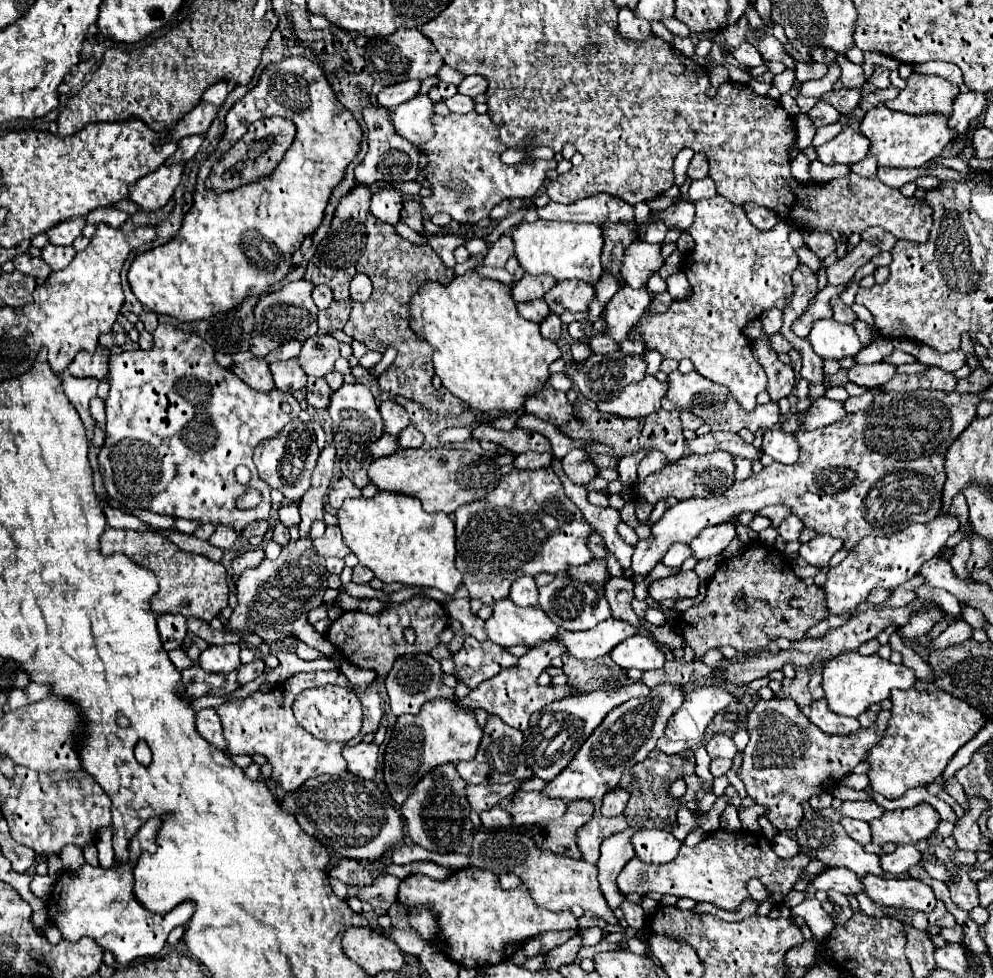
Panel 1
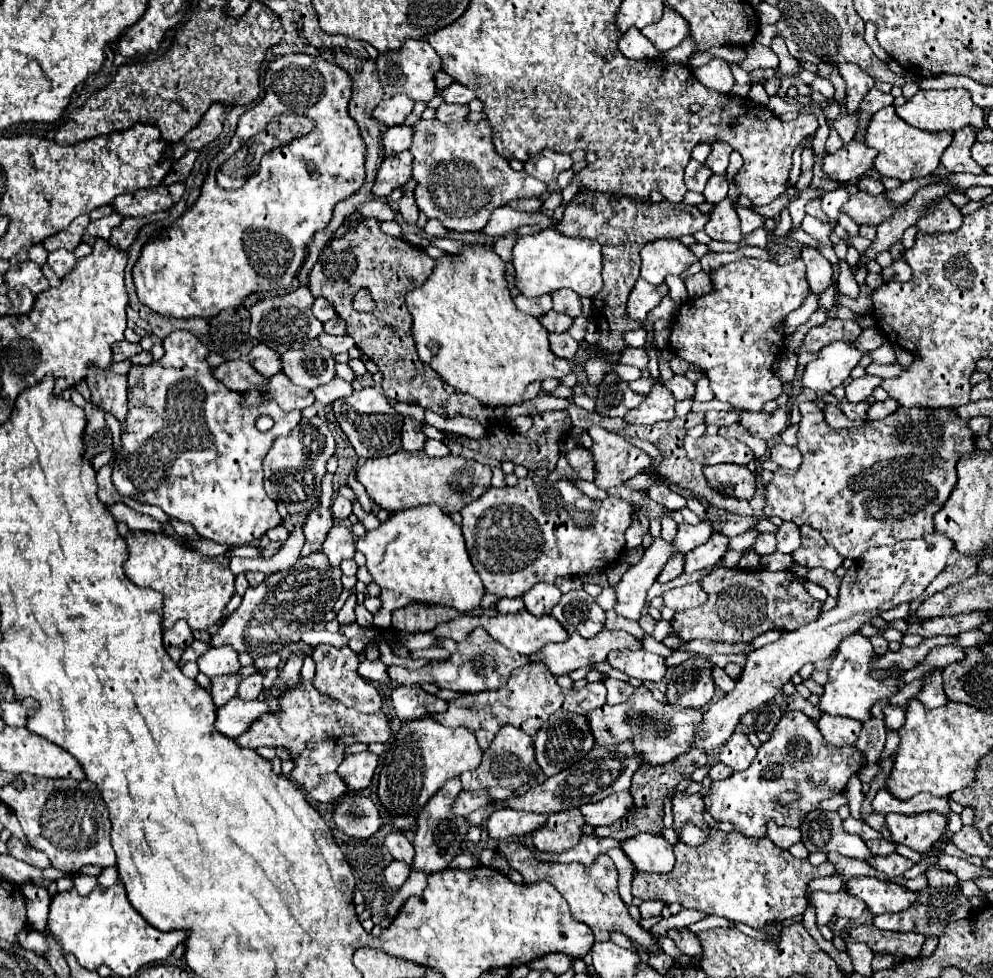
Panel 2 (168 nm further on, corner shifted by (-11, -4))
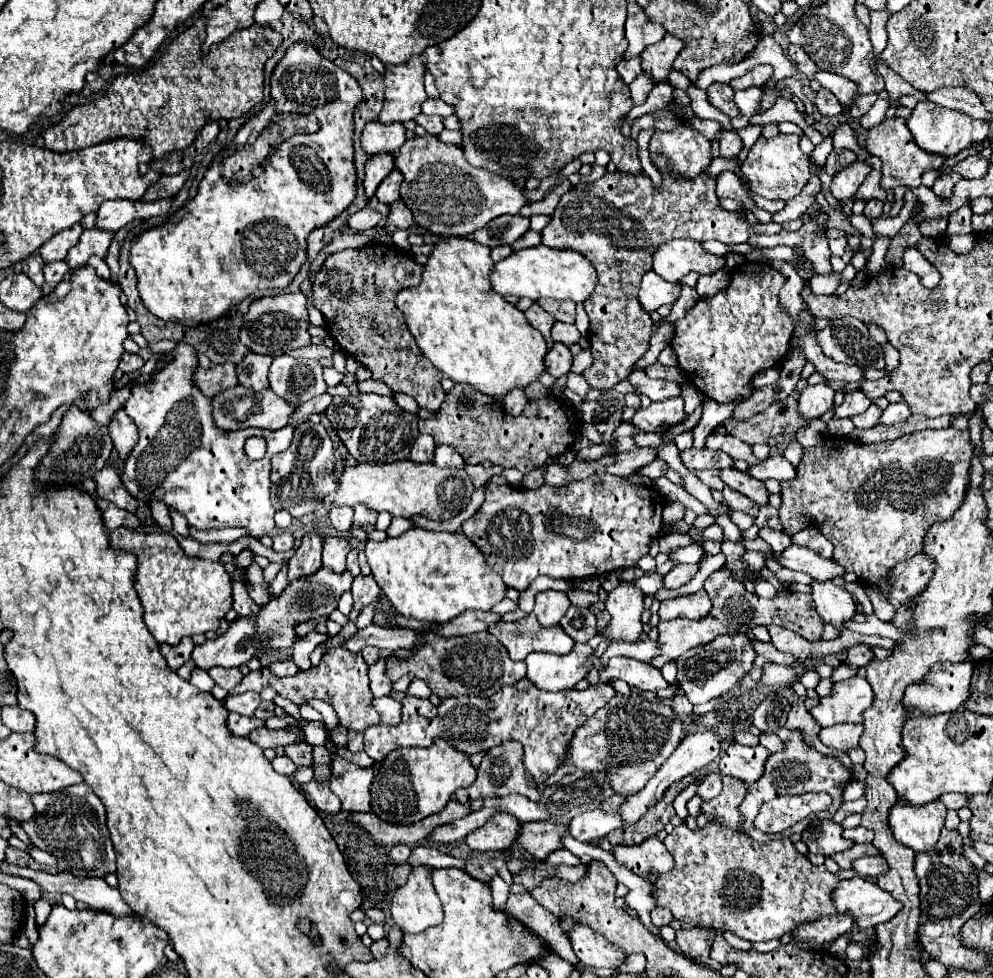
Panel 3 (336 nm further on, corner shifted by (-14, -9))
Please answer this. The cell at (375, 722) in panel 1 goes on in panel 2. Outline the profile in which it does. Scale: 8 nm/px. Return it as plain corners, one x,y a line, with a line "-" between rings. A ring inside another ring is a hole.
312,680
298,684
280,698
280,712
266,712
248,726
234,742
238,746
256,750
258,746
282,746
290,752
294,770
290,778
304,788
316,802
332,802
346,792
344,780
338,776
338,766
344,760
346,746
354,742
385,743
390,738
390,722
382,710
374,714
360,714
346,708
342,702
316,690

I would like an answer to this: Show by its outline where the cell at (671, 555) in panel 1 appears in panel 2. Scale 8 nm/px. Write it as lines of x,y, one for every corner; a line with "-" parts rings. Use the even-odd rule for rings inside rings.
676,556
672,558
672,562
668,562
666,570
662,570
662,574
656,578
658,582
670,582
674,578
678,578
684,572
684,556

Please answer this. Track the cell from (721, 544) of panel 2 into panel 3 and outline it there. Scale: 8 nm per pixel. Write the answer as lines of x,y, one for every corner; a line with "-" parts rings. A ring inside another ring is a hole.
697,563
695,565
677,565
677,567
673,567
667,575
663,575
663,587
665,589
679,589
679,587
687,585
693,579
693,575
697,573
697,569
699,569

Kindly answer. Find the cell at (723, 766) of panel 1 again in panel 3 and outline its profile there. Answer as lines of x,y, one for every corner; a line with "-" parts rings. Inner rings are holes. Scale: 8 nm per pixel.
709,773
705,777
705,781
699,785
697,789
697,795
703,799
703,801
709,801
713,797
717,797
721,793
721,783
719,783
719,773

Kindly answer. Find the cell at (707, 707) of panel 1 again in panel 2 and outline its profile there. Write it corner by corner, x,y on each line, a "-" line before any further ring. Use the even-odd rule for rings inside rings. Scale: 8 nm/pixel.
640,686
634,690
634,694
616,706
604,704
590,712
590,726
596,742
600,746
612,746
616,742
632,740
636,742
636,750
644,754
646,764
666,764
676,760
680,754
688,752
696,736
700,732
700,724
704,722
702,710
684,710
684,708
674,708
674,706
664,706
664,704
654,704
654,696
646,686

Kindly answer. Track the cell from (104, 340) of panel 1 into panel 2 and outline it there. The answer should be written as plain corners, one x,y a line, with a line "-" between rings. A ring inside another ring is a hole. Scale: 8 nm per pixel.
126,340
124,342
116,342
112,344
112,352
114,352
114,362
122,362
134,354
139,354
142,351
142,347
139,343
131,343

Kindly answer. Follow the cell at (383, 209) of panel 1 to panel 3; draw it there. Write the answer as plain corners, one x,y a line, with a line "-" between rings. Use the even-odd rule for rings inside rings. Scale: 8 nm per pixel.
363,207
361,211
357,211
355,215
347,217
347,225
353,233
363,233
369,231
373,227
377,227
377,223
381,221
381,215
377,211
373,211
371,207

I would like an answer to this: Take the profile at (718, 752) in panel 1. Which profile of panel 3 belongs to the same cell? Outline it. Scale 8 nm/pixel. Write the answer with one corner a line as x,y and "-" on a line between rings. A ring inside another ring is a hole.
739,743
729,745
719,759
719,771
737,777
753,785
765,771
765,761
771,753
763,745
743,747

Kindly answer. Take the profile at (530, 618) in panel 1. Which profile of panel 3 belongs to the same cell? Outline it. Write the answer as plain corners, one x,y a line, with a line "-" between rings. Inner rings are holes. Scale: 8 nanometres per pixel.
533,613
513,623
501,621
491,625
489,633
503,643
513,661
523,661
533,651
567,655
575,645
575,641
563,631
561,625
543,627

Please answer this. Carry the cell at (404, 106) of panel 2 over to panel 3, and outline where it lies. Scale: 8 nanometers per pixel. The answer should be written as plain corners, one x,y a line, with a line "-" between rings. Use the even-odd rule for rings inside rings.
371,121
361,133
361,147
367,153
367,157
379,153
395,155
403,143
405,143
405,127
401,123
391,123
391,127
379,127
377,121

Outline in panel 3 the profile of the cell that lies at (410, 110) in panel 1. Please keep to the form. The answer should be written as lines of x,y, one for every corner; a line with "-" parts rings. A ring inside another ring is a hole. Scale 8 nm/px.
377,155
375,159
367,159
367,163
365,163
365,181
363,181
367,199
371,199
375,195
375,189
379,187
381,179
385,179
393,171
391,163
393,163
393,155
391,155
391,159
387,159
387,155

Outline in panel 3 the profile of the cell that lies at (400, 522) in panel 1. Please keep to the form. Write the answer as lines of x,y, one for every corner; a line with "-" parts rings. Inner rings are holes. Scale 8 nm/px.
415,527
415,529
409,529
407,533
403,533
401,537
389,537
381,543
367,541
365,553
367,553
367,561
373,569
373,577
375,577
377,585
381,587
383,595
391,601
395,611
401,613
403,617
447,623
469,609
491,611
491,607
495,603
499,603
507,591
507,585
491,569
485,555
481,553
481,549
475,547
475,543
471,543
471,539
467,539
467,535
463,535
461,531
437,533
437,531
427,531
421,527

